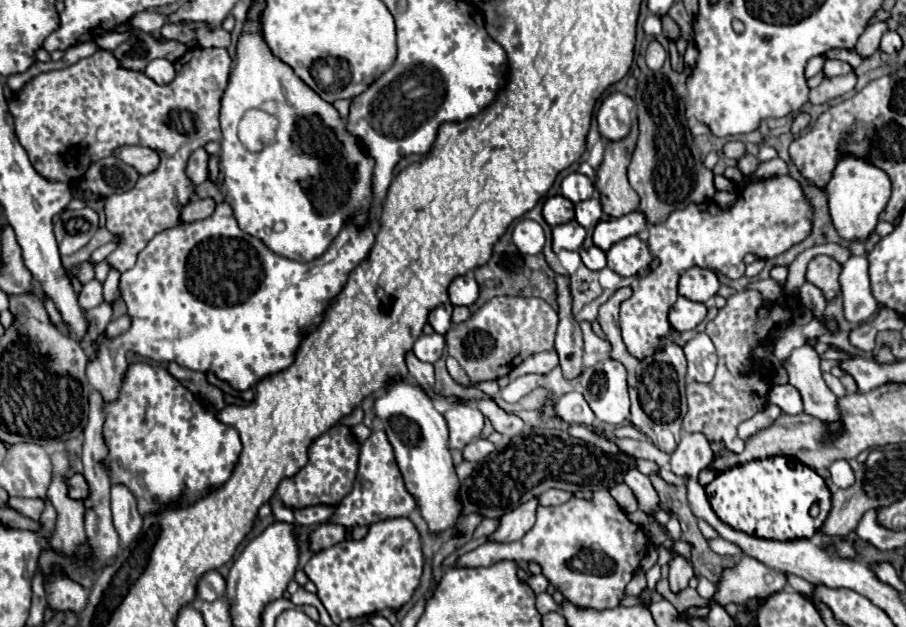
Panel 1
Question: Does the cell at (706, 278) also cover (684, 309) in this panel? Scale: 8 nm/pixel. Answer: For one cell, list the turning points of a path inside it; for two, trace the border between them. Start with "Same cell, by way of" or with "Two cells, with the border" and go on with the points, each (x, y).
Two cells, with the border (679, 296), (684, 296), (686, 297), (686, 299), (690, 299), (690, 301), (705, 303)

